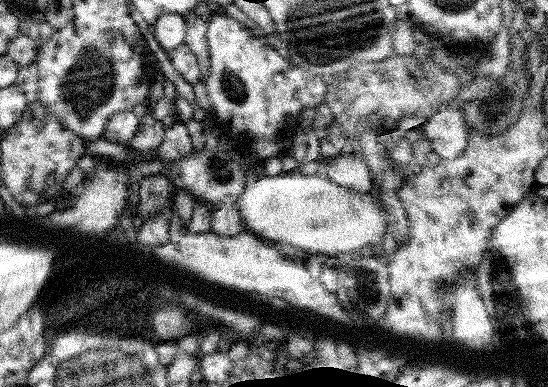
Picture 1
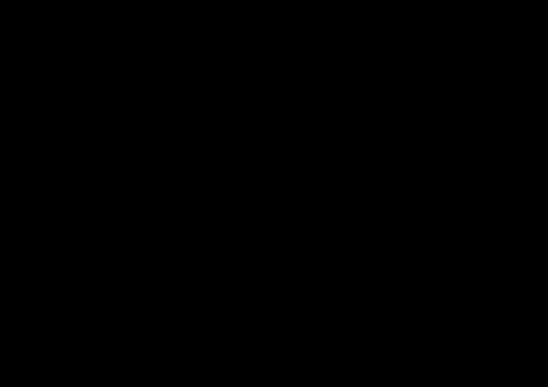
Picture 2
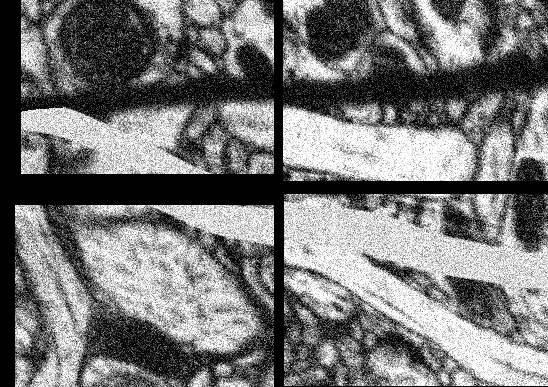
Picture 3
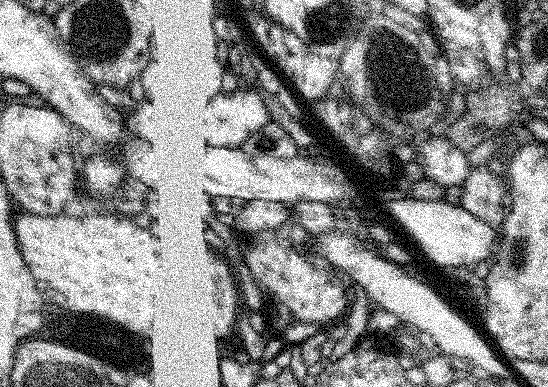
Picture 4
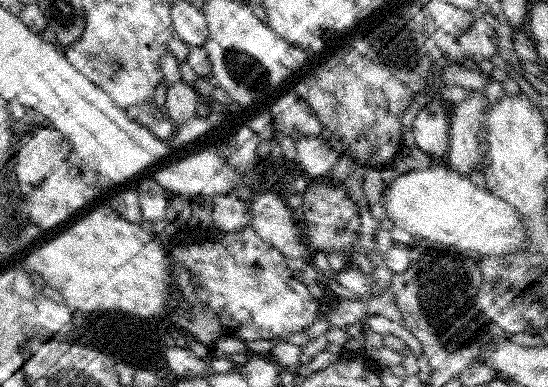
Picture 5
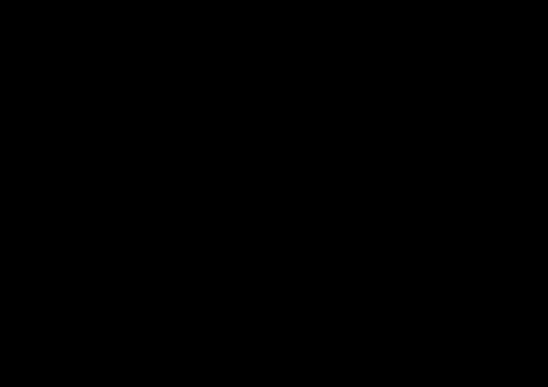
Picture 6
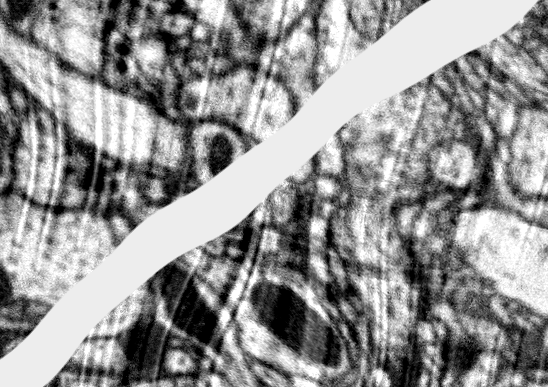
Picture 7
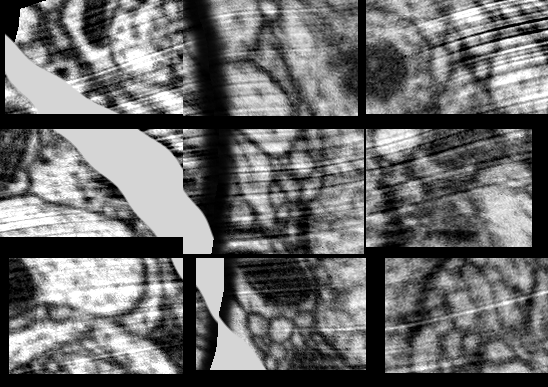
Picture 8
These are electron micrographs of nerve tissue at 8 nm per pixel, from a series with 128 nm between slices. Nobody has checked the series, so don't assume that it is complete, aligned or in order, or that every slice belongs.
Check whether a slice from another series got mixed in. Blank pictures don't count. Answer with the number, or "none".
none

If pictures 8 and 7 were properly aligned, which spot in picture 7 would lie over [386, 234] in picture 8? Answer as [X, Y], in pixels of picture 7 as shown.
[419, 277]

